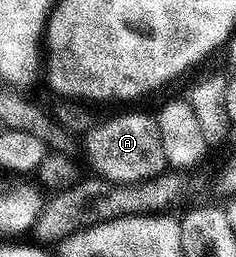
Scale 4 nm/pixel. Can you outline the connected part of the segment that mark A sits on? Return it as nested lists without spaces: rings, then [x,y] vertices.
[[[150,112],[121,113],[86,132],[87,155],[100,178],[114,183],[136,183],[166,170],[163,137],[159,137],[157,118]]]

